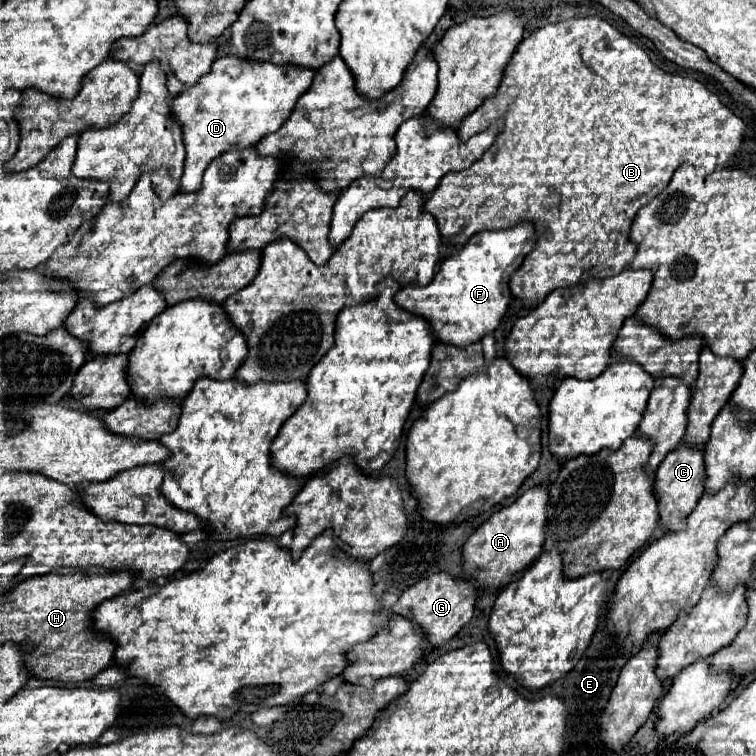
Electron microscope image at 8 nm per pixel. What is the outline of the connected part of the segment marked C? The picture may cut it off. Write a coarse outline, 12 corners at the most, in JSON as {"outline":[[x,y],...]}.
{"outline":[[681,441],[655,471],[665,529],[705,491],[703,445]]}

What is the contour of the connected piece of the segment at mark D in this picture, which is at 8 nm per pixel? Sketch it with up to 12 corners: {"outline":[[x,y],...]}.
{"outline":[[219,57],[181,91],[179,191],[277,131],[315,69]]}

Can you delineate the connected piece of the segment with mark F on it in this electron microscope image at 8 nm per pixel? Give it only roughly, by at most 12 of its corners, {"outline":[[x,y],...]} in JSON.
{"outline":[[479,231],[395,301],[437,341],[497,329],[537,231]]}

